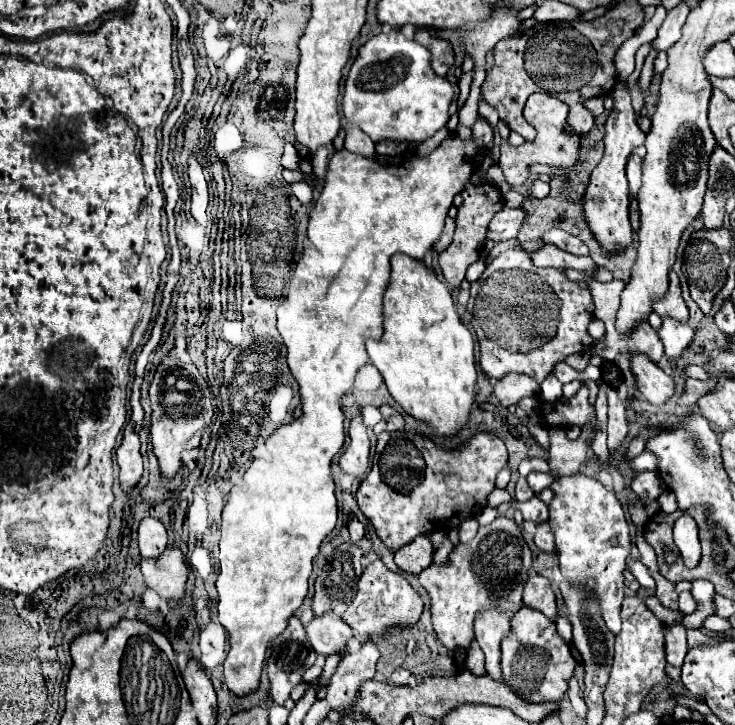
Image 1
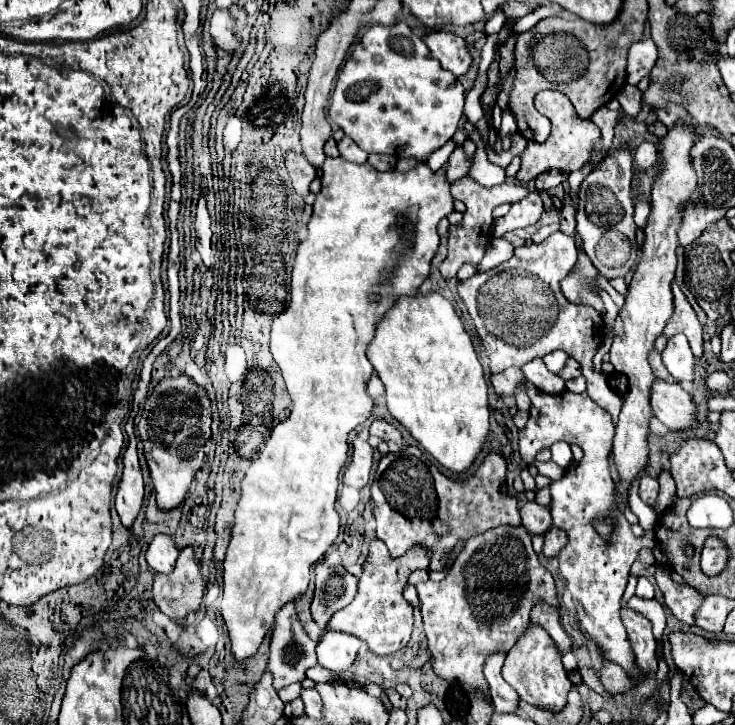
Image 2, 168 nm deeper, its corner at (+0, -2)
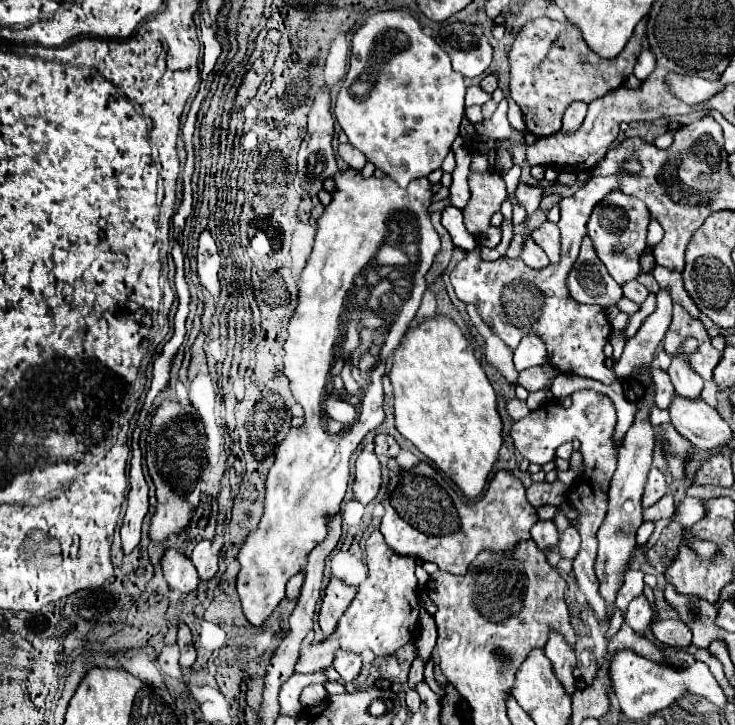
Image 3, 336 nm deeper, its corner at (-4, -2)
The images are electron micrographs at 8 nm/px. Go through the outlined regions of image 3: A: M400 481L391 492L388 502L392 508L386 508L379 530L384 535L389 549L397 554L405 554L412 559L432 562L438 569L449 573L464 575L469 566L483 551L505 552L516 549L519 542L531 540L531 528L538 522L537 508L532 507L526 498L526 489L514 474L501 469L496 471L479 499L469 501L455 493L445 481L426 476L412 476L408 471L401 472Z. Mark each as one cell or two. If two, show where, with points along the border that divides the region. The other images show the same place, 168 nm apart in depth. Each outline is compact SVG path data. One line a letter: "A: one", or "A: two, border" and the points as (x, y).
A: one

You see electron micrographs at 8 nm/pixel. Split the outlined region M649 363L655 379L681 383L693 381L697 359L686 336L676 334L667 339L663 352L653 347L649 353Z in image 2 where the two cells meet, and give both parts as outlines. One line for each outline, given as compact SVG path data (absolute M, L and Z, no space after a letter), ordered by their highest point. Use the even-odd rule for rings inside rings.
M676 334L667 339L666 347L661 355L672 380L678 383L693 381L697 359L694 357L690 343L684 334Z
M653 347L653 350L651 350L651 353L649 353L649 363L652 367L655 379L667 381L672 380L670 373L666 369L666 366L664 366L661 352L658 352L655 347Z

